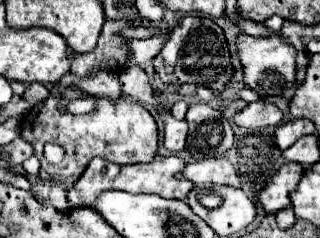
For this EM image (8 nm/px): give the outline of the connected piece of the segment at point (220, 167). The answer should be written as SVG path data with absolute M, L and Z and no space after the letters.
M227 158L191 162L185 166L181 176L195 184L225 184L225 186L241 188L241 178L239 178L235 166Z

